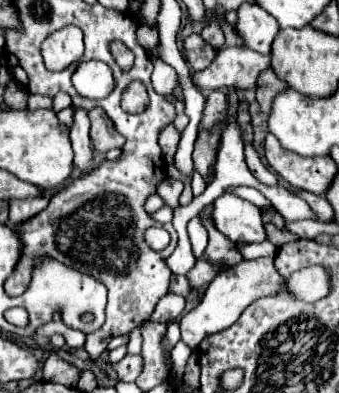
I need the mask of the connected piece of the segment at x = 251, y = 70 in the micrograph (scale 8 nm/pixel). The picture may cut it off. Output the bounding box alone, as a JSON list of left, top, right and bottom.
[194,48,270,90]

